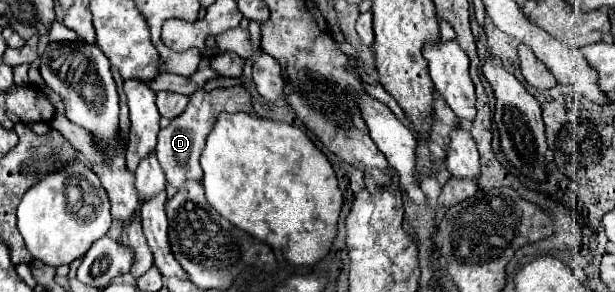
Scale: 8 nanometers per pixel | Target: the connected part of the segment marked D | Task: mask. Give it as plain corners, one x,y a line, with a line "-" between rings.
232,86
232,88
214,88
210,92
206,90
196,90
190,96
190,102
186,110
176,116
166,128
160,130
158,134
158,146
156,146
156,158
166,174
166,182
182,188
182,184
190,178
202,180
202,168
200,168
200,154
204,150
206,136
210,134
216,116
220,112
248,112
254,114
252,102
250,102
250,92
244,86

